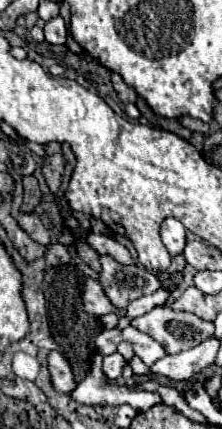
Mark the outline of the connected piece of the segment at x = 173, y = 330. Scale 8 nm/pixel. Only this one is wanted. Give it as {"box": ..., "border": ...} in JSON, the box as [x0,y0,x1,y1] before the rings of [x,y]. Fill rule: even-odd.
{"box":[130,305,184,353],"border":[[[168,305],[154,307],[142,317],[132,319],[130,325],[140,329],[142,333],[148,333],[152,339],[156,339],[166,353],[184,351],[184,349],[178,349],[178,311],[168,309]]]}

